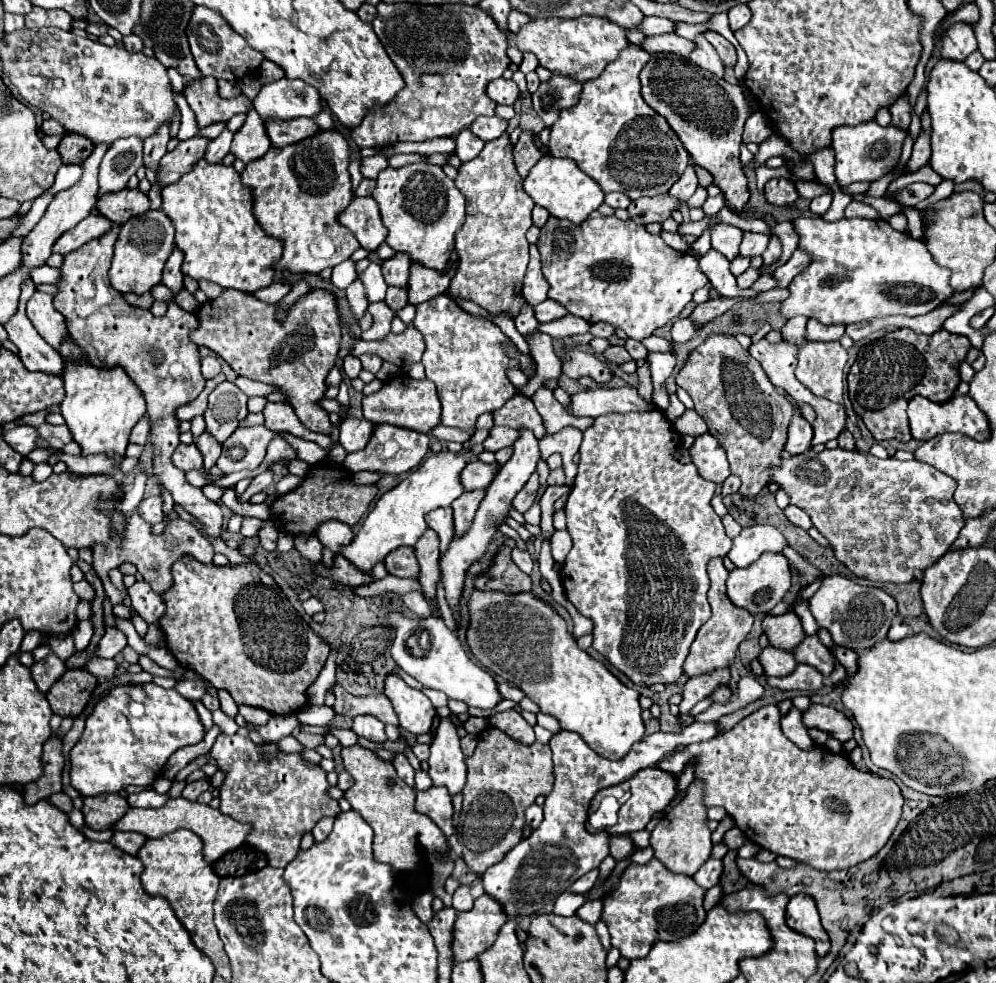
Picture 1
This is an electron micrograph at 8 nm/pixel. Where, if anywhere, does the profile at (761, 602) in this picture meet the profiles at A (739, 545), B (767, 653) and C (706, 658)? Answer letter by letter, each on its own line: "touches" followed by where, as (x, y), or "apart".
A: touches (758, 558)
B: apart
C: touches (731, 600)

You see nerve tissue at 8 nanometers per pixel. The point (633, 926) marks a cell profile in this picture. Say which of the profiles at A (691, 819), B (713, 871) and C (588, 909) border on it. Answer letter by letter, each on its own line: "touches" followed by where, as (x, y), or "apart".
A: touches (669, 868)
B: touches (697, 883)
C: touches (601, 909)

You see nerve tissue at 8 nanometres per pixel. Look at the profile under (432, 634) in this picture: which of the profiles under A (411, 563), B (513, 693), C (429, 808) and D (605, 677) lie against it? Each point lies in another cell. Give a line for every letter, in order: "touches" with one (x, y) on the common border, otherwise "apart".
A: apart
B: touches (497, 690)
C: apart
D: touches (484, 668)

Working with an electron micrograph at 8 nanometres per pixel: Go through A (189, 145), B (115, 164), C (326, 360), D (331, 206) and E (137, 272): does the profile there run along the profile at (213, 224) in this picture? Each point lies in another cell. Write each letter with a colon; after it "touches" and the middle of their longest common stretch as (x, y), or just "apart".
A: touches (183, 174)
B: apart
C: touches (238, 290)
D: touches (259, 222)
E: touches (171, 224)

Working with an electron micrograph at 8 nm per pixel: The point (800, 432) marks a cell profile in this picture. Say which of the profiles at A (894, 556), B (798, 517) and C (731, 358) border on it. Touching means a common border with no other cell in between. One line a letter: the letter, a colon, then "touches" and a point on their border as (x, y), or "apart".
A: touches (796, 454)
B: apart
C: touches (789, 421)

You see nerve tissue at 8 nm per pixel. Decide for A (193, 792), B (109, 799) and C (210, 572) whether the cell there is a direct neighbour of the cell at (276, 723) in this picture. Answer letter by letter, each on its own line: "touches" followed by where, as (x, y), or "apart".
A: apart
B: apart
C: touches (283, 714)

